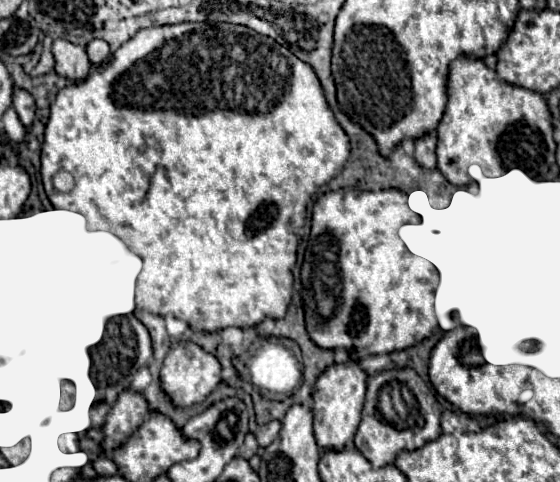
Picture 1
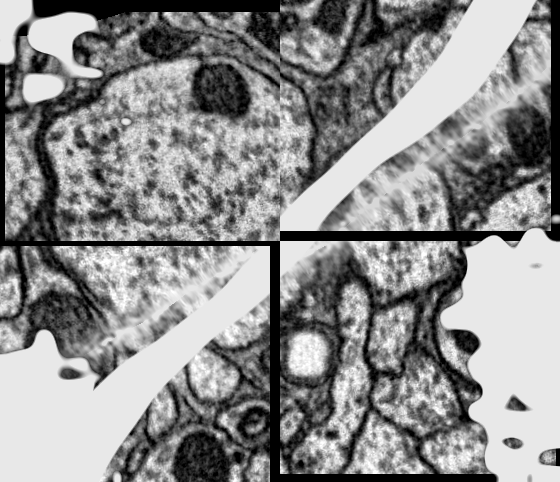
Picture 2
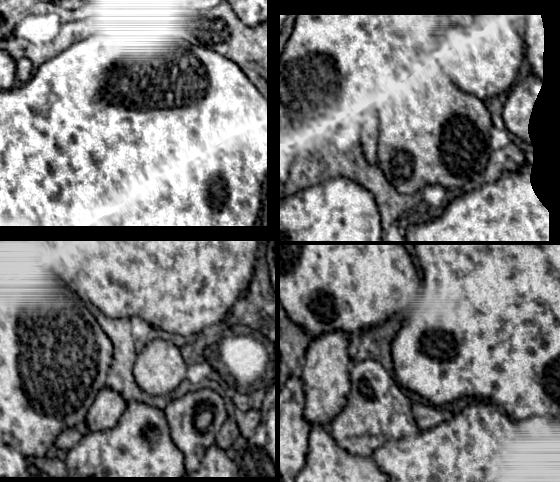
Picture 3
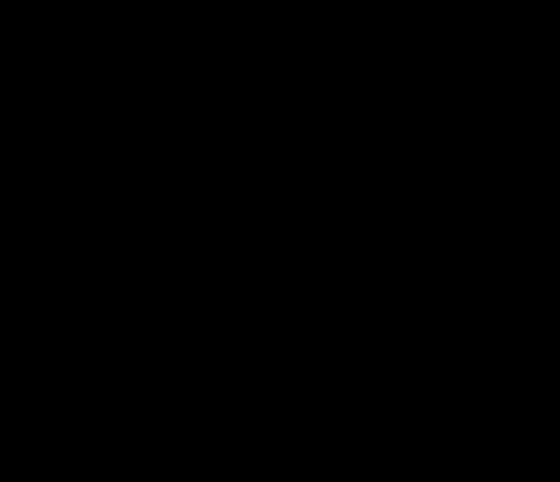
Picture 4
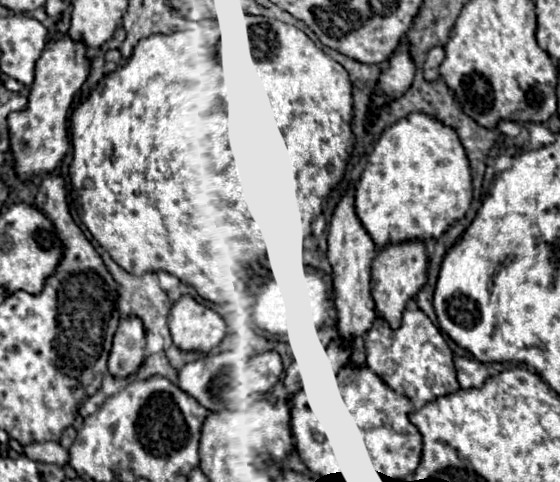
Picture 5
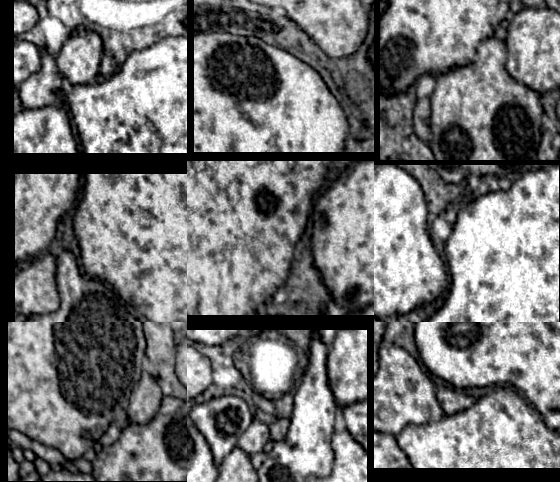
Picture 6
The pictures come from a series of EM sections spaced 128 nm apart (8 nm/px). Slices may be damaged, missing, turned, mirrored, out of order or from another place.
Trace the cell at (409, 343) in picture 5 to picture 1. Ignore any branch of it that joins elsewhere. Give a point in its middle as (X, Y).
(400, 414)

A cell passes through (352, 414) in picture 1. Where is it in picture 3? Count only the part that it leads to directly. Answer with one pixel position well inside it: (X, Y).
(327, 375)

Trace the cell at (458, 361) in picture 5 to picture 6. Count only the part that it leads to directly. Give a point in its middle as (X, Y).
(453, 400)

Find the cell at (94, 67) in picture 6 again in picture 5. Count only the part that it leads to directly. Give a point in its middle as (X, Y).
(101, 3)

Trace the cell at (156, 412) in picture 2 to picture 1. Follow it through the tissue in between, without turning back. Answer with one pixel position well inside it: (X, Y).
(130, 410)

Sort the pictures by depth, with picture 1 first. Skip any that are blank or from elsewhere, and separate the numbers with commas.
1, 3, 6, 2, 5

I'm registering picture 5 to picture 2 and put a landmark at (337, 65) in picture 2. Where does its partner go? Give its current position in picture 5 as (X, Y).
(385, 46)

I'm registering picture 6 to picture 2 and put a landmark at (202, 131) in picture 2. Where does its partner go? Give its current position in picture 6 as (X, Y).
(224, 108)

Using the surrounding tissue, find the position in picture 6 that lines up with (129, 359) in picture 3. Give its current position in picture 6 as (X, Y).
(168, 363)

